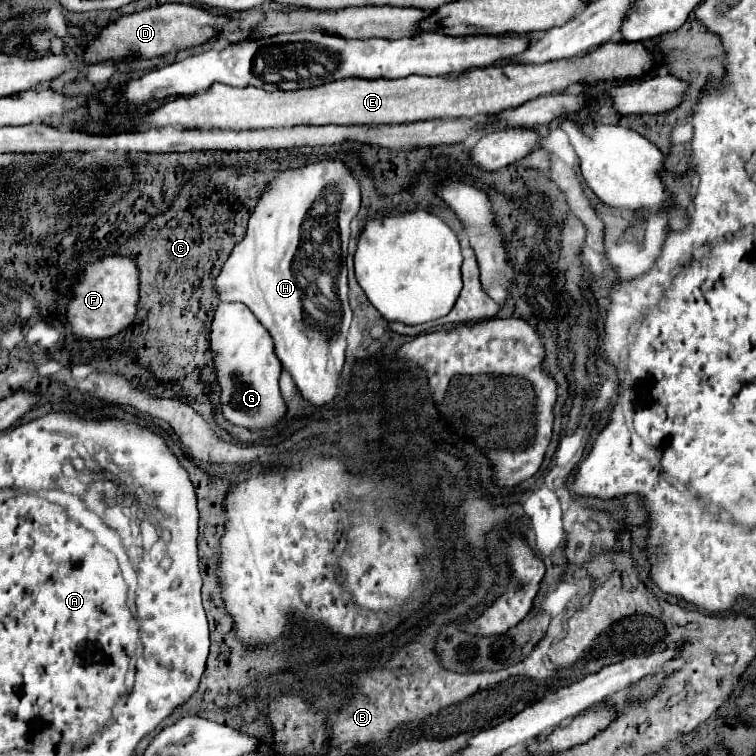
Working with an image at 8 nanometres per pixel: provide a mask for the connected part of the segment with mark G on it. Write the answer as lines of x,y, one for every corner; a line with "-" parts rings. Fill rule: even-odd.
220,303
212,317
210,353
214,375
220,387
220,409
228,423
250,431
268,431
286,415
286,405
280,395
278,379
282,365
274,355
272,337
256,321
244,303

